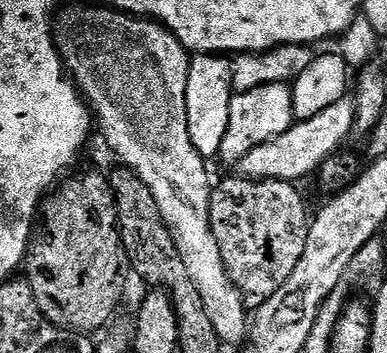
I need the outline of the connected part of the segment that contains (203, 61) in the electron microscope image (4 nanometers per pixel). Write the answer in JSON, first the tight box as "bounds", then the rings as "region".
{"bounds":[186,54,234,159],"region":[[[197,54],[191,58],[186,89],[186,113],[190,139],[205,159],[215,158],[225,138],[230,121],[230,103],[234,96],[232,64],[219,54]]]}

